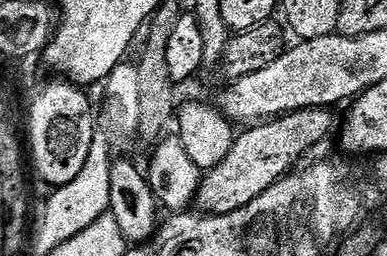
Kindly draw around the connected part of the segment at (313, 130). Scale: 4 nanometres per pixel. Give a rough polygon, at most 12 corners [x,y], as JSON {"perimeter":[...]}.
{"perimeter":[[312,107],[242,130],[202,178],[203,215],[233,213],[332,131]]}

